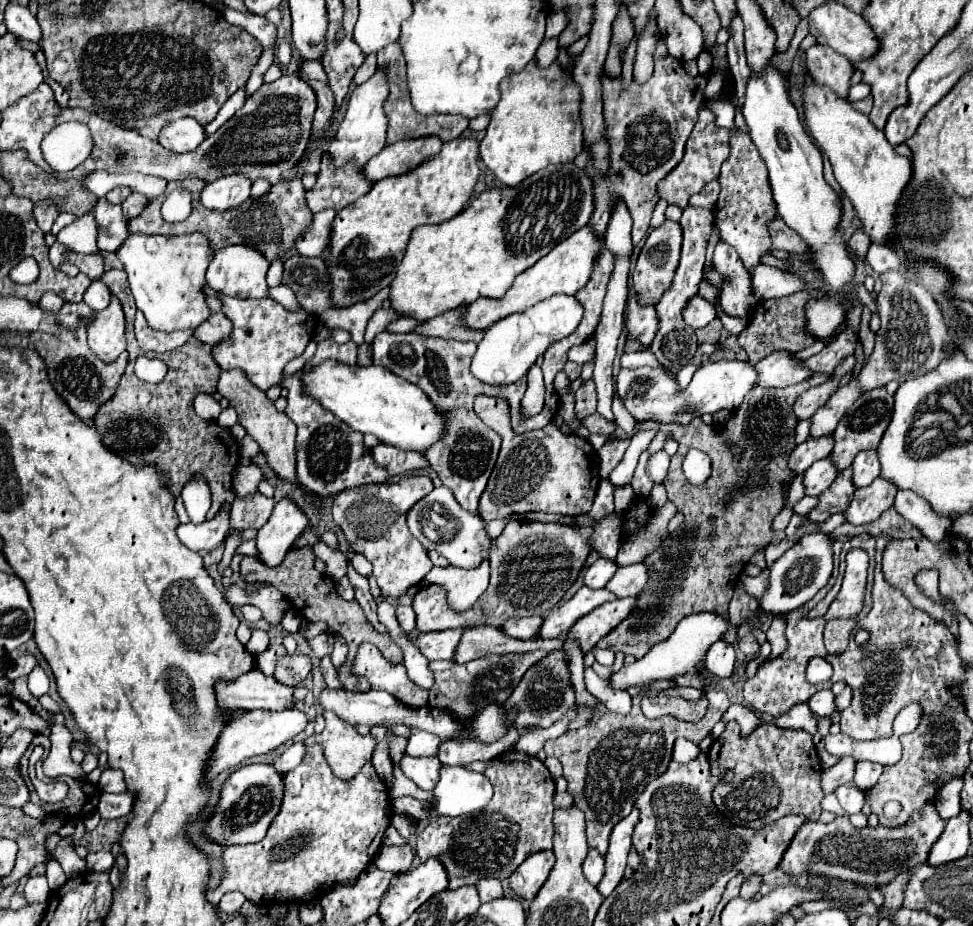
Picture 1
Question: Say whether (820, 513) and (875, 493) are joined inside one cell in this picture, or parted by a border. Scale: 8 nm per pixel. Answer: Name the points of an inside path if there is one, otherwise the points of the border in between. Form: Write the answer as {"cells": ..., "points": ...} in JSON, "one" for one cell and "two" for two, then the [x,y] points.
{"cells":"two","points":[[844,513],[844,510],[848,508],[849,503],[852,501],[854,492],[857,489]]}

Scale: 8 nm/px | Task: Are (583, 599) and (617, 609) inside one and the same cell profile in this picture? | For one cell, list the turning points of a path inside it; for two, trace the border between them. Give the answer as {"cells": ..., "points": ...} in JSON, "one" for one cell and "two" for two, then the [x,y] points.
{"cells":"two","points":[[563,635],[580,618],[592,613],[592,610],[603,606],[606,602],[617,598]]}

